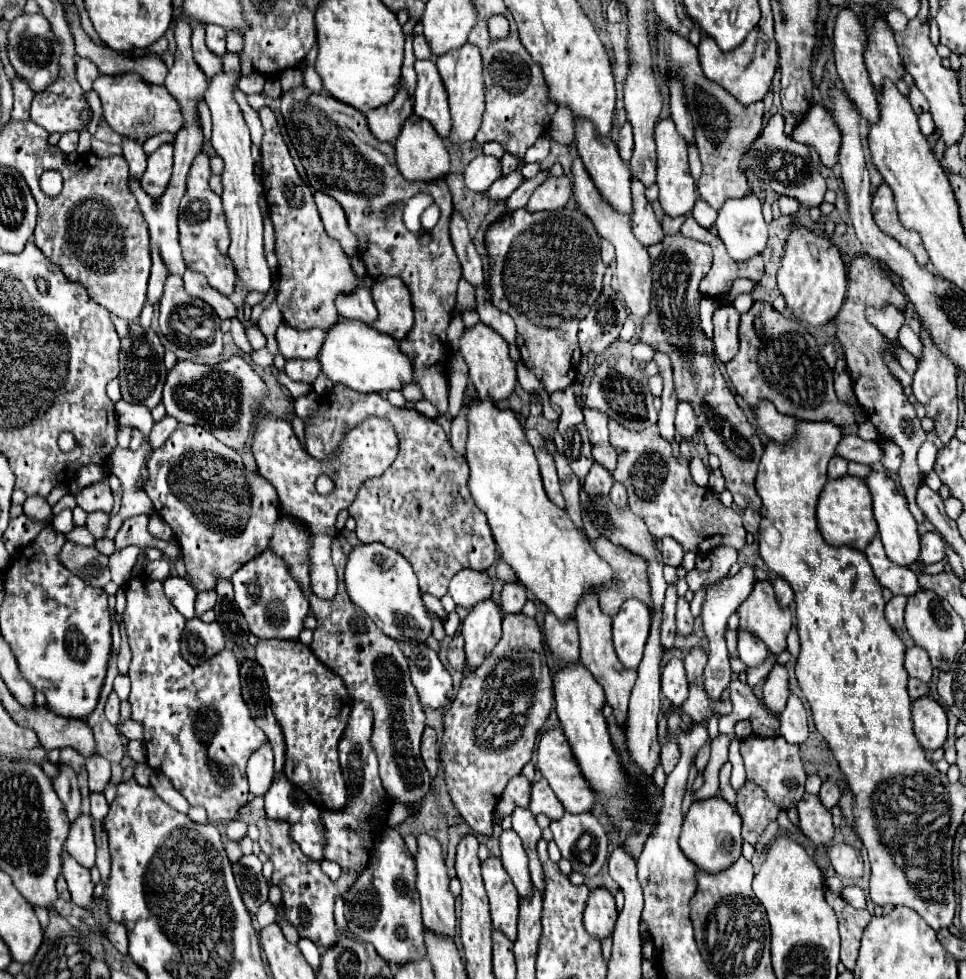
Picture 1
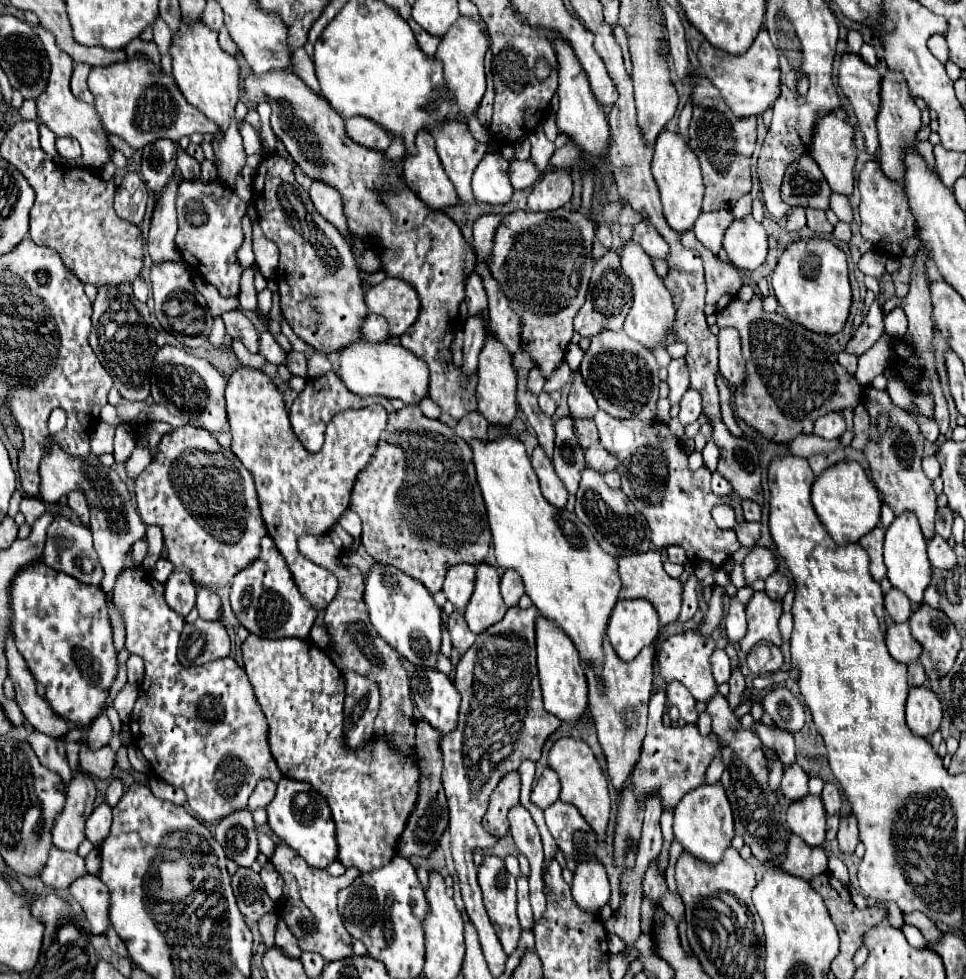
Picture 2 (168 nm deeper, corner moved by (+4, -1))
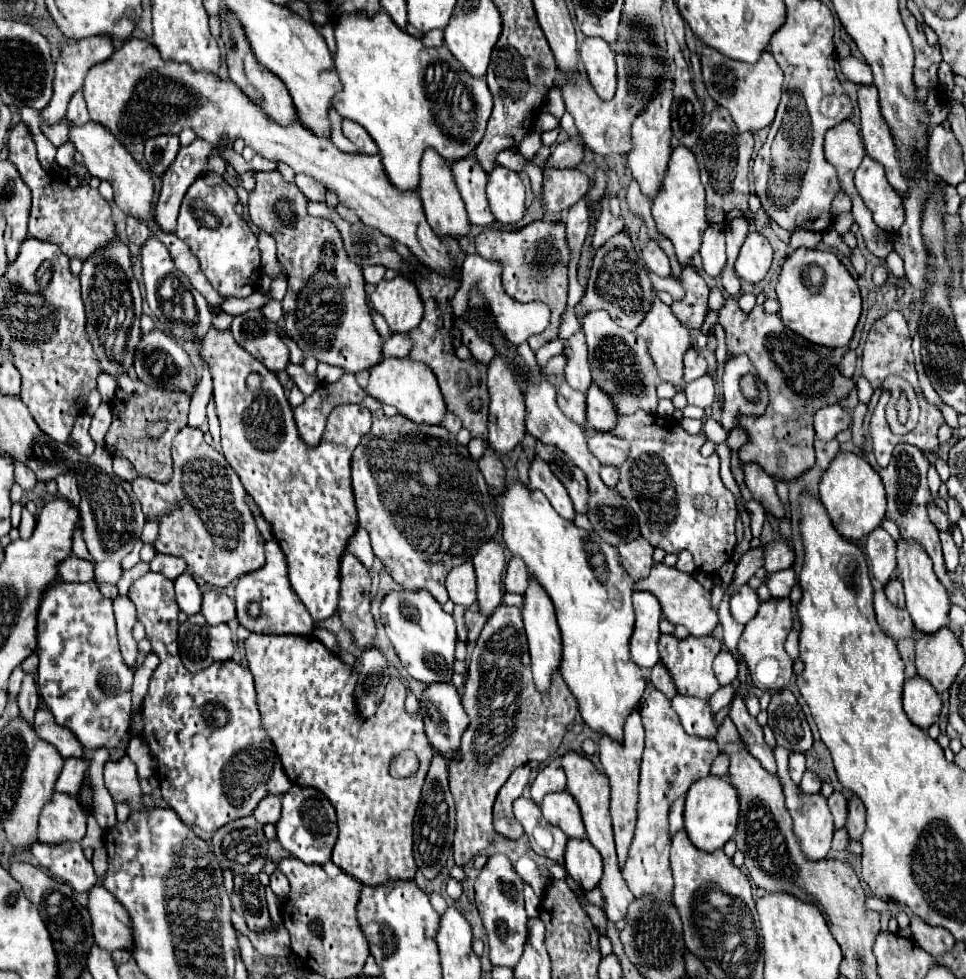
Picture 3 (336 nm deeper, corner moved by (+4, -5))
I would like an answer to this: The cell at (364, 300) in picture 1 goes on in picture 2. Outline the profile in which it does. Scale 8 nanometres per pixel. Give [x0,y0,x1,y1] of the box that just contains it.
[362,314,390,342]

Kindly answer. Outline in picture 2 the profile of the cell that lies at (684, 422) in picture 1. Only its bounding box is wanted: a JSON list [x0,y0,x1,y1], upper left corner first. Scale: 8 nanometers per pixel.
[678,388,702,426]

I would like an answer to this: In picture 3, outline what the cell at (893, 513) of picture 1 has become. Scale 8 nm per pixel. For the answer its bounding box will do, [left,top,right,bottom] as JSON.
[896,538,950,634]

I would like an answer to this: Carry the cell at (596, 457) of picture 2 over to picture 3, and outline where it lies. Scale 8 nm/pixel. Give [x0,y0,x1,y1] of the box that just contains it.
[588,434,630,466]

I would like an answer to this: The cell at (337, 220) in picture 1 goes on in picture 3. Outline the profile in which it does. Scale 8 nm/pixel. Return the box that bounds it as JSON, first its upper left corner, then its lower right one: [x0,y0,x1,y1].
[296,174,326,202]

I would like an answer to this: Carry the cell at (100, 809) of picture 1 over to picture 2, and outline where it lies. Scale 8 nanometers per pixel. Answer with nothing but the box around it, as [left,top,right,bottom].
[86,804,112,848]

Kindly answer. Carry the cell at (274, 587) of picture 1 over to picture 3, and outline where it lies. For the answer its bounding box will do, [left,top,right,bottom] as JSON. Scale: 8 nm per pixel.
[236,542,314,634]

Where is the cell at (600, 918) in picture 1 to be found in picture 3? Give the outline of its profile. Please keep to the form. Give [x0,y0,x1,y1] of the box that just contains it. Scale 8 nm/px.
[564,840,602,892]

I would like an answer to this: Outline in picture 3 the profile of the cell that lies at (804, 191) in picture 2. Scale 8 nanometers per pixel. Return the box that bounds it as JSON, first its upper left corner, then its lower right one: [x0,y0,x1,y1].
[832,192,852,218]

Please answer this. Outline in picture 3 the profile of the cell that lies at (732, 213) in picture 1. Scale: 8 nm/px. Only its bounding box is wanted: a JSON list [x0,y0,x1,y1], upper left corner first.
[734,232,772,284]

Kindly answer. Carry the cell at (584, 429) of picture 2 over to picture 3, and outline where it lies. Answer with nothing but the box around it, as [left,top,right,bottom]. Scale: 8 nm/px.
[558,382,586,428]

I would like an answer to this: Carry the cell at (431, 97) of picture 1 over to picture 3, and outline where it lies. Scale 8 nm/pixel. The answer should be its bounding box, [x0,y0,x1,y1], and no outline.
[450,154,494,226]

